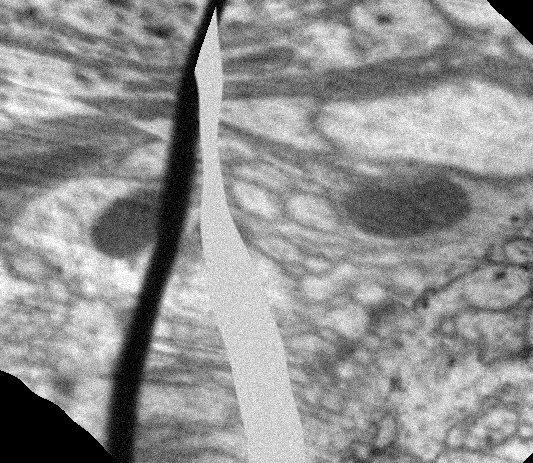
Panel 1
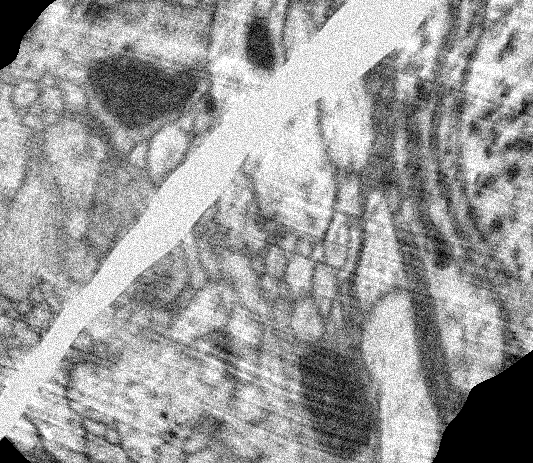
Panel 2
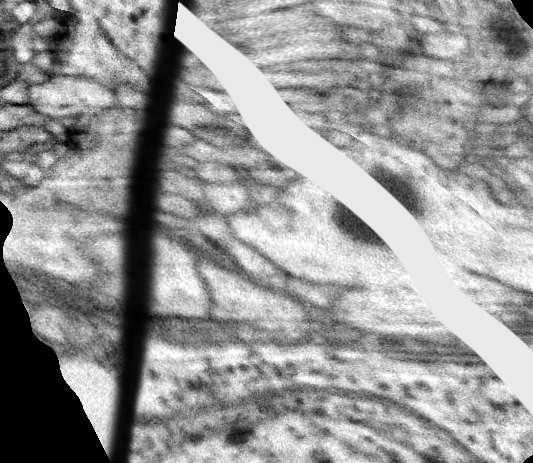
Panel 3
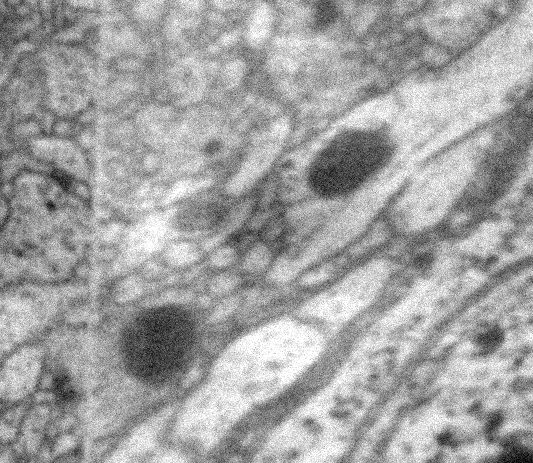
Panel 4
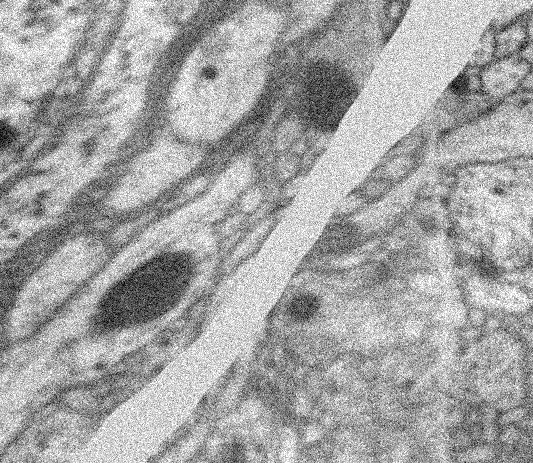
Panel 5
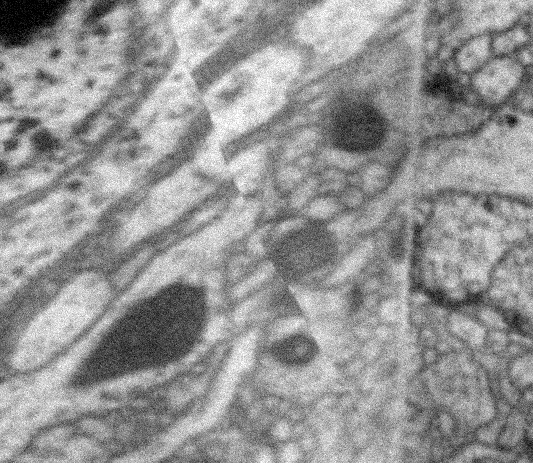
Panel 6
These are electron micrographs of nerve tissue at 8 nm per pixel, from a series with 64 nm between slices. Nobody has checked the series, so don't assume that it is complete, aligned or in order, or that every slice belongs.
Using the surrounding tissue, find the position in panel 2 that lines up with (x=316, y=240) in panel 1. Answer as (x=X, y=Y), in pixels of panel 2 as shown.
(x=281, y=322)

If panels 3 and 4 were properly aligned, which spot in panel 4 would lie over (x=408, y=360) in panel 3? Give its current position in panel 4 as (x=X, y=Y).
(x=474, y=228)

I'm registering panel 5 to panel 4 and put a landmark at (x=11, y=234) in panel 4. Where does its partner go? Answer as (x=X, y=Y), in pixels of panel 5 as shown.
(x=519, y=201)

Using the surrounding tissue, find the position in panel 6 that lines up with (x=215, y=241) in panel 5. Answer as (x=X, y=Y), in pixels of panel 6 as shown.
(x=224, y=280)

